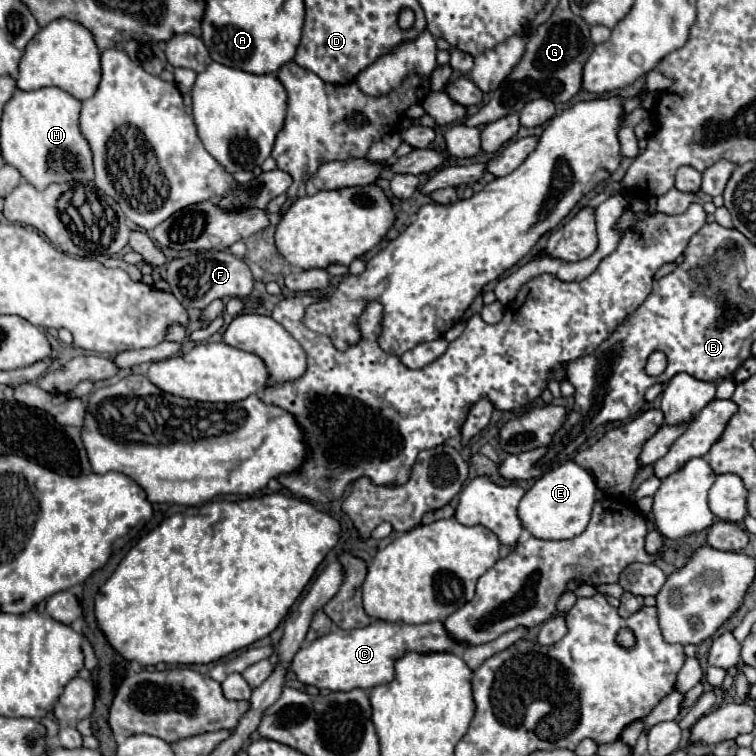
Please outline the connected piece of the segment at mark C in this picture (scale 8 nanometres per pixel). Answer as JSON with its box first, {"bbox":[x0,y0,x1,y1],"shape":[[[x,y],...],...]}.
{"bbox":[290,621,452,691],"shape":[[[376,621],[364,629],[350,629],[336,633],[328,633],[318,637],[304,649],[300,649],[290,661],[290,671],[302,685],[312,685],[316,689],[330,691],[352,691],[352,689],[372,689],[376,685],[388,683],[394,677],[394,663],[406,651],[430,653],[430,651],[448,651],[452,641],[444,637],[444,625],[424,623],[424,625],[404,625],[404,623],[388,623]]]}

